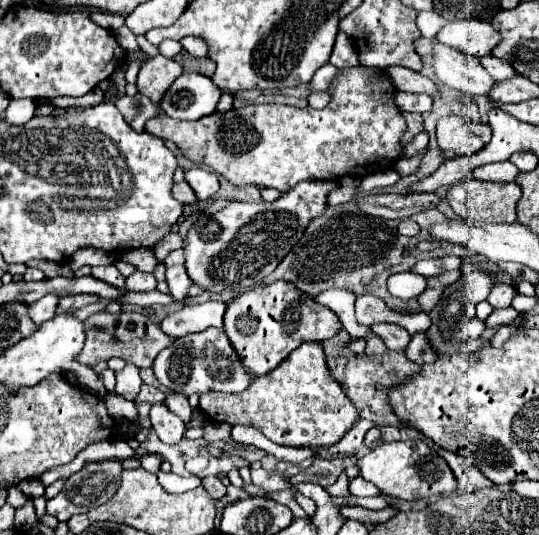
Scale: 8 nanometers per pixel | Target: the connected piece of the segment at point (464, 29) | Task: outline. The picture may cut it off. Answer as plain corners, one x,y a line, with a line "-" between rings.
469,18
445,24
437,34
437,40
451,48
463,50
475,58
481,58
491,54
497,42
501,42
501,36
489,22

